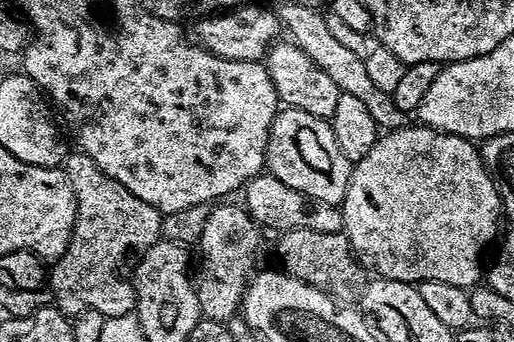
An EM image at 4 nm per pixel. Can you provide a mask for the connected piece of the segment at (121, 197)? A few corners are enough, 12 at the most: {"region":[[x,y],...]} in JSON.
{"region":[[66,155],[75,227],[50,267],[68,316],[135,309],[157,208]]}

